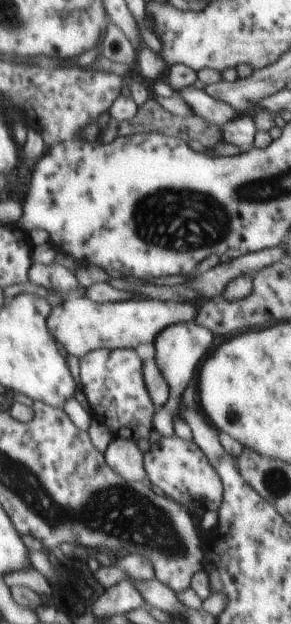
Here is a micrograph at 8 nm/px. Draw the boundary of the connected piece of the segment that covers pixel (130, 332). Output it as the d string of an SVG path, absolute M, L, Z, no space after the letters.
M69 297L58 306L51 307L46 324L55 341L63 345L67 355L77 359L96 349L135 349L137 345L151 345L170 325L189 322L198 312L193 303L167 303L159 300L139 299L139 301L118 301L117 303L97 303L86 297Z

